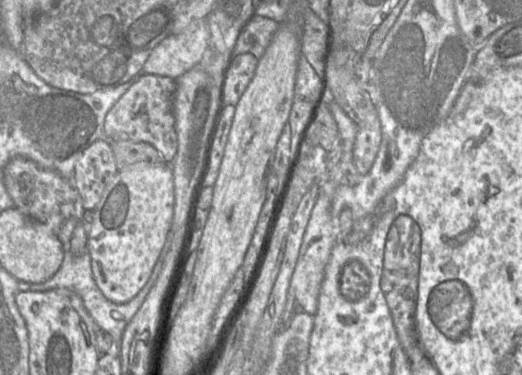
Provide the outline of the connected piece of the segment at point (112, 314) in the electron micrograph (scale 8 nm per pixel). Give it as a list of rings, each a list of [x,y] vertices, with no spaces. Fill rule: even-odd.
[[[168,232],[164,247],[152,269],[151,275],[147,283],[143,286],[143,288],[134,298],[132,298],[130,301],[124,304],[115,304],[109,301],[99,290],[92,275],[91,258],[88,251],[85,251],[83,254],[79,256],[75,256],[71,254],[69,251],[65,251],[61,267],[52,278],[43,283],[26,283],[19,281],[18,291],[47,292],[55,289],[68,289],[75,292],[82,299],[86,310],[94,320],[97,327],[110,334],[110,336],[113,339],[115,348],[115,345],[120,344],[121,337],[126,325],[130,322],[132,317],[139,310],[145,298],[147,297],[149,291],[154,285],[162,269],[164,259],[169,251],[169,247],[170,247],[170,242],[169,242],[169,232]]]

